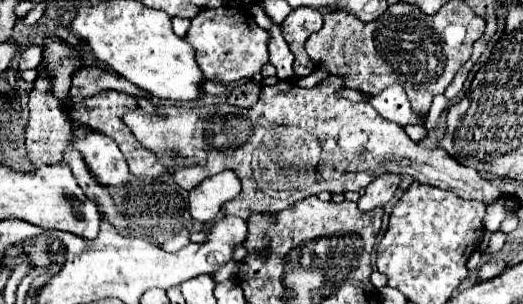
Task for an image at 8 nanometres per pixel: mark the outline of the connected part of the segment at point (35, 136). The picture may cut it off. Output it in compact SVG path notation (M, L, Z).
M38 67L38 79L34 81L28 107L30 107L30 119L26 127L26 155L28 161L32 163L32 169L38 169L42 165L62 163L66 145L72 139L72 127L66 113L60 109L60 101L54 99L54 95L50 93L50 77L44 73L42 67Z

